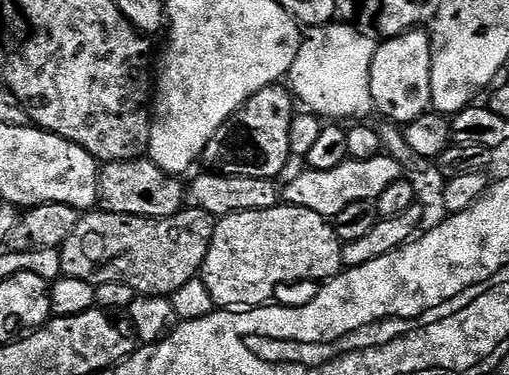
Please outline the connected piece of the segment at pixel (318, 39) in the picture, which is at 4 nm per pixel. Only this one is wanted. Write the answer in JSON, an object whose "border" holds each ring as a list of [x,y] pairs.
{"border":[[[351,24],[335,25],[313,26],[302,35],[297,60],[291,65],[289,89],[300,103],[303,101],[307,105],[304,107],[310,113],[318,114],[320,119],[355,120],[372,105],[371,61],[377,42],[370,33],[362,34]]]}

